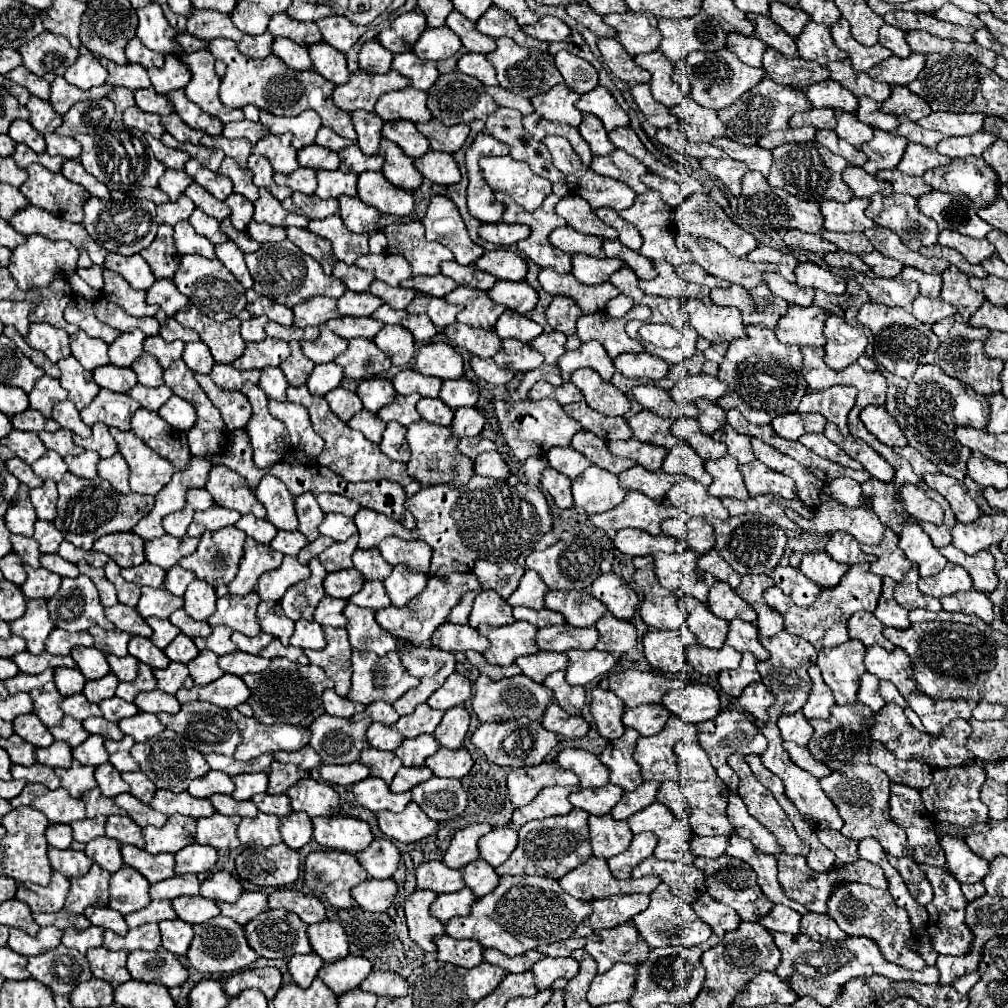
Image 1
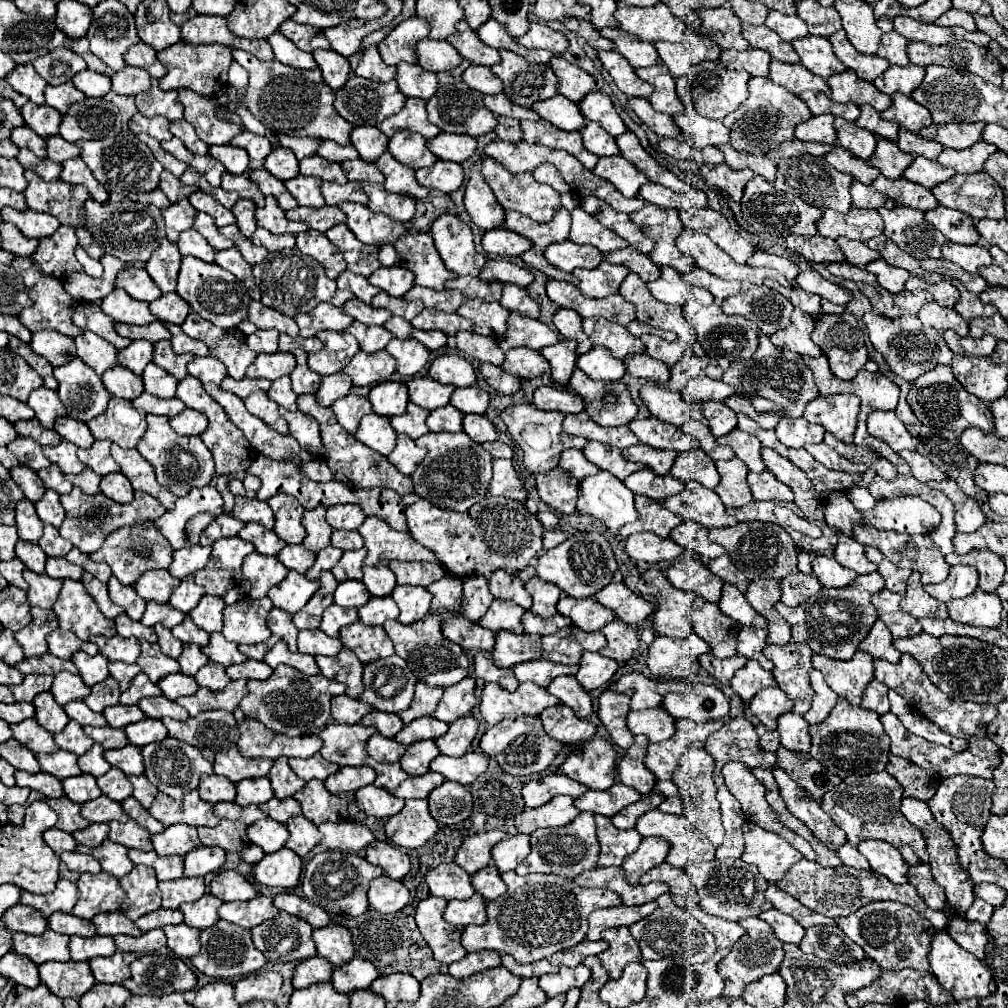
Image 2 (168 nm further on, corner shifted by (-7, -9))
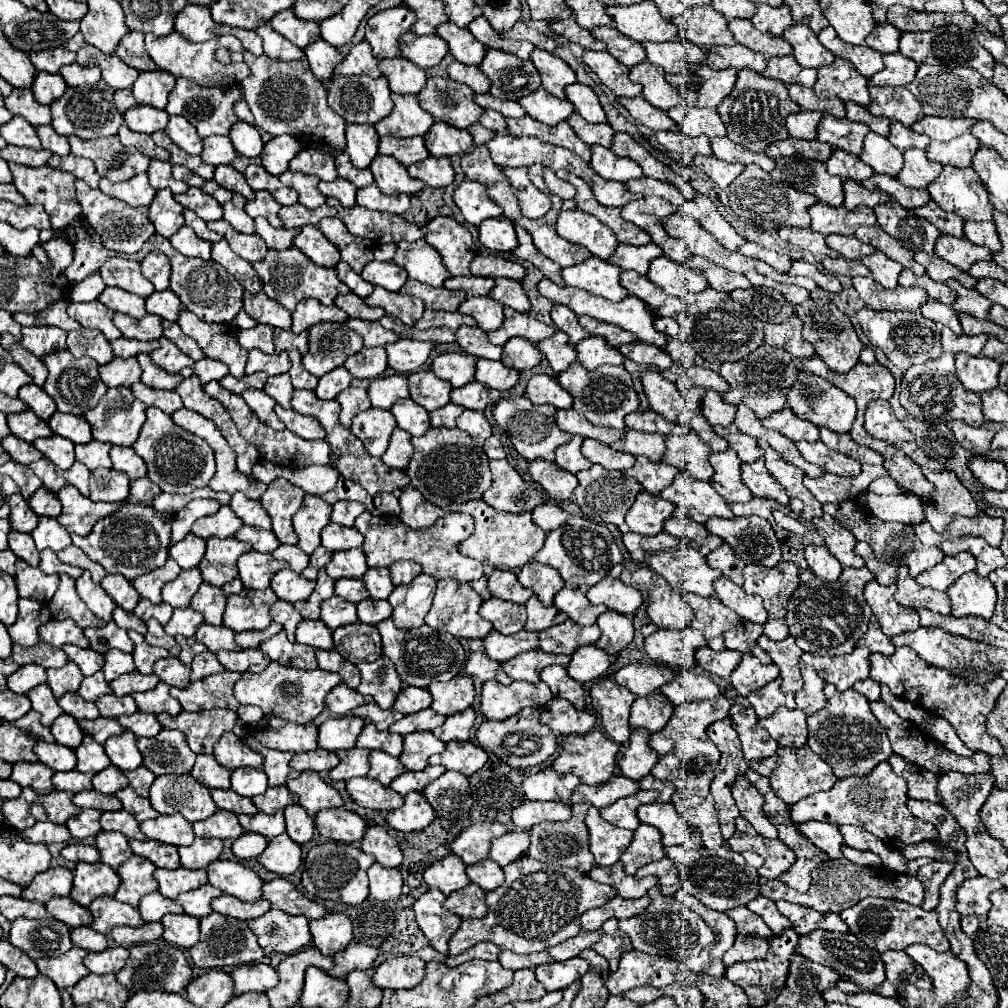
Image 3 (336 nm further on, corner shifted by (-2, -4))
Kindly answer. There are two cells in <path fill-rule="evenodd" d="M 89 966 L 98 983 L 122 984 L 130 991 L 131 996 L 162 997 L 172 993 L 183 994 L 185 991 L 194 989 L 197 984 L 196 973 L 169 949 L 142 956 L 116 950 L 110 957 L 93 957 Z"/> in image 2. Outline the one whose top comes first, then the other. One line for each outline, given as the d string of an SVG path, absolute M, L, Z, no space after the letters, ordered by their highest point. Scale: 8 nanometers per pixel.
M169 949L137 956L130 966L131 976L122 986L131 996L162 997L172 993L185 993L197 984L196 973Z
M116 950L110 957L93 957L89 966L98 983L121 984L131 976L130 966L136 958L134 953Z

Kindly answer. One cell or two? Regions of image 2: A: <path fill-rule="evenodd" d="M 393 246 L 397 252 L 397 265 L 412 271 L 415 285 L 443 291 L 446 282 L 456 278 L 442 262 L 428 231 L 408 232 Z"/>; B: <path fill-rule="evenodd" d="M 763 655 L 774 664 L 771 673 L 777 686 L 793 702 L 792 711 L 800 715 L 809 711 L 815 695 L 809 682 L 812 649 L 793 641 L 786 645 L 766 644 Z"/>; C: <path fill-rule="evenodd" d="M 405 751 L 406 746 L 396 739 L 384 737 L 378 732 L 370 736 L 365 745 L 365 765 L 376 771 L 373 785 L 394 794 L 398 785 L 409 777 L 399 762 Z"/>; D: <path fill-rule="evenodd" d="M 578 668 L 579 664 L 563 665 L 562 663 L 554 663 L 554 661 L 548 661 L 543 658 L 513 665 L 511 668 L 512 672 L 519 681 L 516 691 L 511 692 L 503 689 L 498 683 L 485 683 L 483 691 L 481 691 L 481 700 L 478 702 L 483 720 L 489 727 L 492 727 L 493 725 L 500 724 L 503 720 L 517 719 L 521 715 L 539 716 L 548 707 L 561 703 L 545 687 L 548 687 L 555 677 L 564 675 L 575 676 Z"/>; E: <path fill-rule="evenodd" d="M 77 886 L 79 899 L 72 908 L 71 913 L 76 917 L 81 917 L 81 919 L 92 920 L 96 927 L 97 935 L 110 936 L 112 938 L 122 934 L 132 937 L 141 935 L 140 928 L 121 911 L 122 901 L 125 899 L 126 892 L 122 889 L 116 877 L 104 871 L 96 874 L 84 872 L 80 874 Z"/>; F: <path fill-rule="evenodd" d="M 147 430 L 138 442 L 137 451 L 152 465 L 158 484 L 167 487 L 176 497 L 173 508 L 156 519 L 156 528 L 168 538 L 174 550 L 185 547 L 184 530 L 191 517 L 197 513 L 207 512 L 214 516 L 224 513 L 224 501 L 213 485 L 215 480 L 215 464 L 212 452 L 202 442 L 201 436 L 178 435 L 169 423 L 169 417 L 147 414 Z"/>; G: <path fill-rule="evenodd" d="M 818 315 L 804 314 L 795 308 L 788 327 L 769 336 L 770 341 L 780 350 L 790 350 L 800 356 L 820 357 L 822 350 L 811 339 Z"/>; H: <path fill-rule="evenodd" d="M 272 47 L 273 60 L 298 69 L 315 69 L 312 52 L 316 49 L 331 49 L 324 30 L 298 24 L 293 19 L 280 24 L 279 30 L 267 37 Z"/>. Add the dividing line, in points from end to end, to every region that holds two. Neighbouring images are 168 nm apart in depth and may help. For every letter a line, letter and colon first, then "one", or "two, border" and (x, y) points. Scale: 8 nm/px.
A: one
B: one
C: two, border (367, 756), (383, 762), (398, 762)
D: two, border (519, 682), (527, 680), (544, 687)
E: two, border (120, 910), (98, 912), (92, 919)
F: two, border (212, 483), (195, 487), (183, 496), (176, 498)
G: one
H: two, border (279, 30), (281, 34), (300, 49), (310, 53)

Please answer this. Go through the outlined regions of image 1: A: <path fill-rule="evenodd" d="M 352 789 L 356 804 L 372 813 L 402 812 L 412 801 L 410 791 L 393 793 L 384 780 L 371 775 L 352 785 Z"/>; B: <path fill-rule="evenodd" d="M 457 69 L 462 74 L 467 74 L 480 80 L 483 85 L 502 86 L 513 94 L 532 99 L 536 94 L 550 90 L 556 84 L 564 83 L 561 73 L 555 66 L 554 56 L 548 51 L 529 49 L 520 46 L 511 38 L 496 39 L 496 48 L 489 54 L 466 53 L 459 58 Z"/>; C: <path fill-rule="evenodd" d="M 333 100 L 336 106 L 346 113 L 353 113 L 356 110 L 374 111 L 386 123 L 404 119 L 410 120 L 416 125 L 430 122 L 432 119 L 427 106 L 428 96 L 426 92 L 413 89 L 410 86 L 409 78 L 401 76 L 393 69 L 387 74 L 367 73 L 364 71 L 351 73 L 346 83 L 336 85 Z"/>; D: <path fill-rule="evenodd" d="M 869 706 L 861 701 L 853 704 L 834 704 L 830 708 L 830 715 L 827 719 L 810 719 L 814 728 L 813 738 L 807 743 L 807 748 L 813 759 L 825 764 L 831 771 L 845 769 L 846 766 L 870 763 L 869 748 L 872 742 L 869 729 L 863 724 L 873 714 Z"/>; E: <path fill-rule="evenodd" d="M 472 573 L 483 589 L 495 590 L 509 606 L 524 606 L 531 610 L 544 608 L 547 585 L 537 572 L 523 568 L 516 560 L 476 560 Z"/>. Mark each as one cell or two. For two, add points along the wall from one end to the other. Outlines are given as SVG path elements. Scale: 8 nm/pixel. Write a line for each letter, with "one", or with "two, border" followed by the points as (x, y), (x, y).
A: one
B: two, border (486, 55), (485, 57), (494, 67), (496, 80), (499, 84)
C: two, border (409, 85), (402, 89), (385, 92), (376, 101), (373, 107), (374, 110)
D: one
E: two, border (526, 569), (520, 578), (518, 586), (506, 600)

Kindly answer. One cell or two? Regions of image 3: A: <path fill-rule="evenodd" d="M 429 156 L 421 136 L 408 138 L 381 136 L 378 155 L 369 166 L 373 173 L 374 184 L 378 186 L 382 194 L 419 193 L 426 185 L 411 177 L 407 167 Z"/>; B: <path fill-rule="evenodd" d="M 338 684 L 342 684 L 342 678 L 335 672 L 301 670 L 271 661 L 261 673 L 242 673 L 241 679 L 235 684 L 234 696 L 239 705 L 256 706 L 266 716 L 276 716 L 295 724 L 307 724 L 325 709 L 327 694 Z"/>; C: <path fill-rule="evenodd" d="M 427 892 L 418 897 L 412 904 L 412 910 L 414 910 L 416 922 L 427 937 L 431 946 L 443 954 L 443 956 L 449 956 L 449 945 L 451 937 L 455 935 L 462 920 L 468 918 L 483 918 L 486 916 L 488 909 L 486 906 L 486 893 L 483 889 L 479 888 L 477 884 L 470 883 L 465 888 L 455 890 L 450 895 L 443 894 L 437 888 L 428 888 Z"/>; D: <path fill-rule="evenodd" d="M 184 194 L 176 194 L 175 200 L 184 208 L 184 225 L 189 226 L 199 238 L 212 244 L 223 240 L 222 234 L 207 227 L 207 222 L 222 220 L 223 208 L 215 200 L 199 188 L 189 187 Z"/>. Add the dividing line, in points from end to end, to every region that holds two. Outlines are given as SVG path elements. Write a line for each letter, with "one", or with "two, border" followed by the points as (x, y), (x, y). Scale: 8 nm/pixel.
A: two, border (378, 154), (396, 157), (406, 167)
B: one
C: two, border (447, 895), (442, 904), (462, 919)
D: two, border (184, 209), (191, 209), (206, 223)

